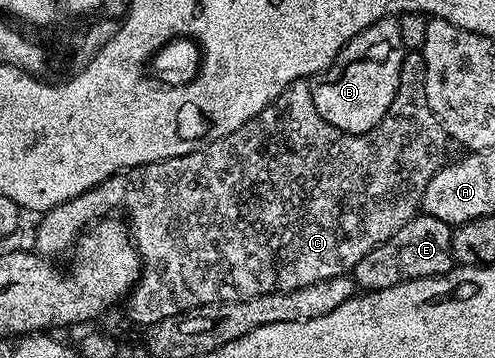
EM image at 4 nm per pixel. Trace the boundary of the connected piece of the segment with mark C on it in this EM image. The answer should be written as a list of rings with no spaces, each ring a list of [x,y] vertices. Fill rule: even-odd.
[[[408,52],[400,64],[400,80],[398,91],[380,124],[363,134],[345,134],[338,130],[320,112],[316,112],[316,104],[312,104],[312,92],[309,81],[293,82],[276,100],[272,100],[256,116],[252,116],[236,132],[225,134],[223,138],[215,138],[189,150],[187,154],[181,154],[175,158],[166,158],[162,162],[151,162],[149,166],[131,166],[125,172],[119,172],[113,178],[106,178],[98,186],[93,186],[88,192],[68,200],[64,204],[56,204],[56,208],[45,211],[34,230],[33,249],[43,258],[57,259],[57,254],[62,254],[71,249],[78,241],[79,233],[87,226],[115,213],[114,210],[121,204],[124,209],[131,210],[134,215],[128,218],[132,227],[132,237],[137,245],[139,255],[148,260],[144,270],[144,284],[139,284],[130,291],[125,299],[124,307],[130,313],[130,318],[141,328],[148,328],[168,316],[185,314],[188,310],[196,310],[199,306],[217,306],[219,302],[239,302],[255,298],[261,294],[272,292],[288,292],[296,288],[304,288],[308,284],[323,282],[329,278],[340,278],[349,275],[384,240],[396,236],[408,220],[419,213],[422,205],[422,197],[428,188],[428,180],[436,176],[436,172],[448,158],[448,135],[443,126],[436,120],[432,108],[428,108],[428,96],[426,95],[426,65],[424,56],[420,52]]]

